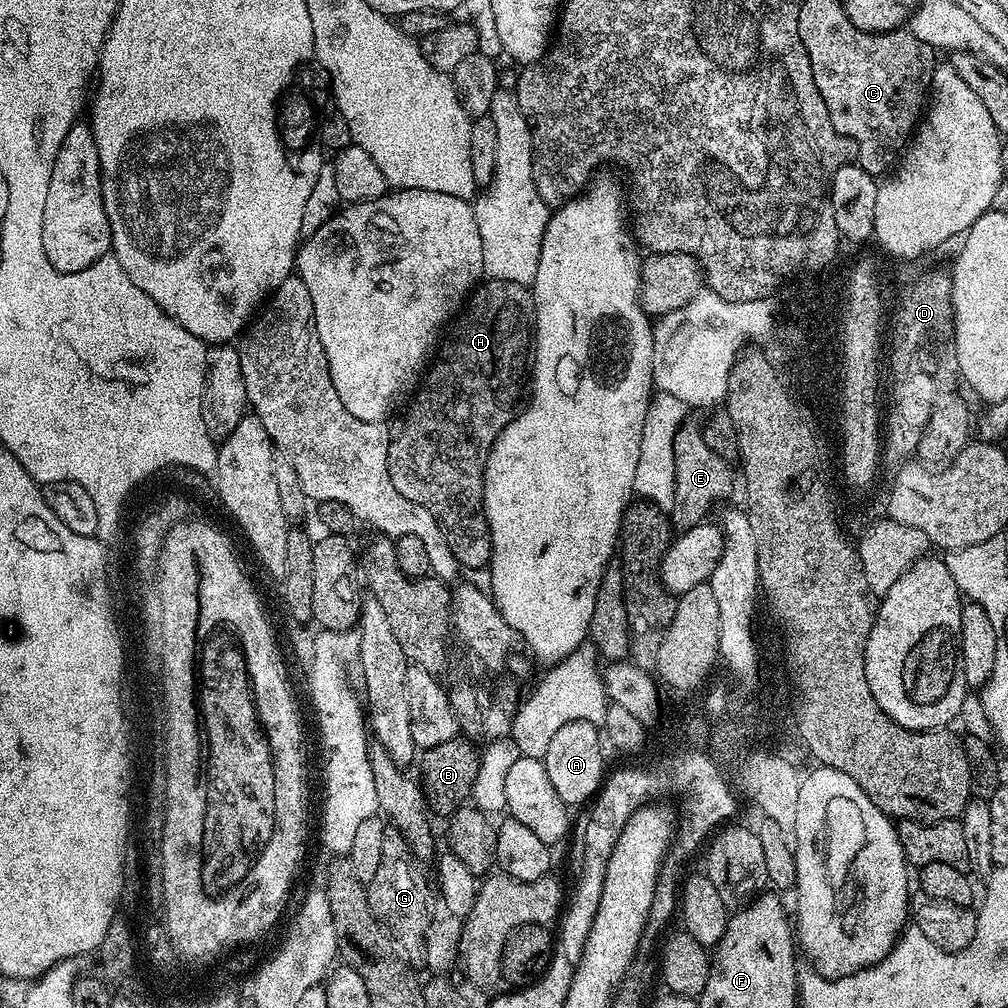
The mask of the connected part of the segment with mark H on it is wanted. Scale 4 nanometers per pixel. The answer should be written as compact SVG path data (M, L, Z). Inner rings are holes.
M488 278L469 295L462 311L455 317L451 328L447 335L443 337L430 367L425 371L422 383L415 389L411 399L407 401L407 404L409 403L408 409L400 417L397 415L391 421L388 434L388 469L390 470L390 482L394 482L394 490L398 490L398 494L402 494L402 498L406 498L410 502L430 510L430 514L434 514L434 522L438 522L438 526L442 530L442 538L446 538L446 546L450 546L454 558L460 563L461 569L465 570L474 567L483 568L492 558L492 539L488 529L488 519L484 513L484 471L486 470L488 455L498 438L498 434L502 434L502 430L506 430L506 426L515 418L516 413L521 411L522 401L525 399L532 382L534 337L536 335L536 303L531 291L525 285L518 282Z

